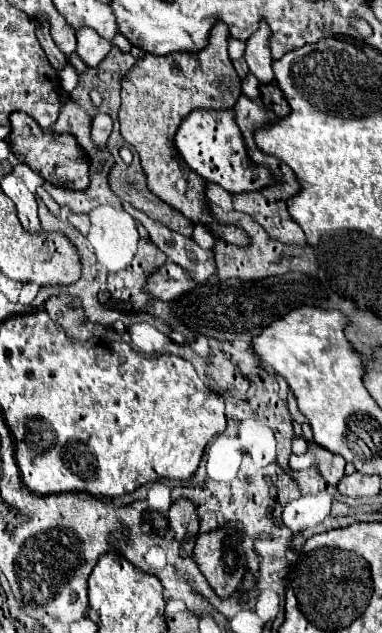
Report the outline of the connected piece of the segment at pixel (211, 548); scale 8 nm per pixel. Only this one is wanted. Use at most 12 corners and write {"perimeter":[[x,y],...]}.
{"perimeter":[[226,524],[200,534],[192,554],[220,598],[246,572],[242,534]]}

